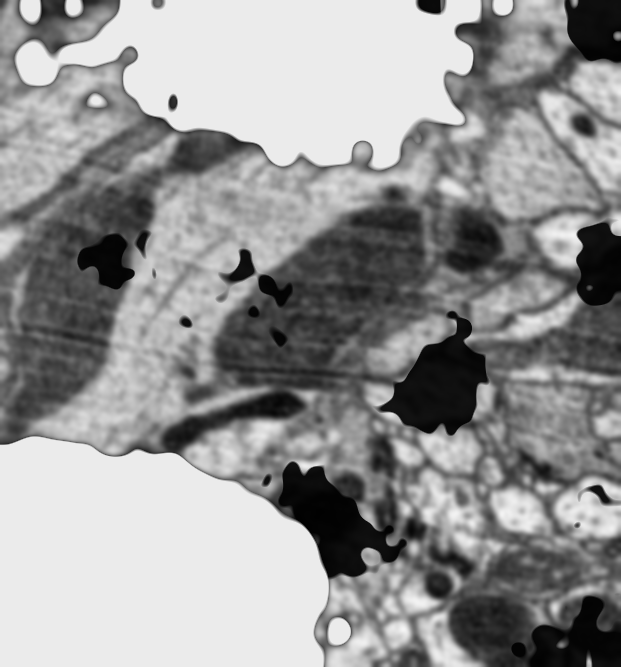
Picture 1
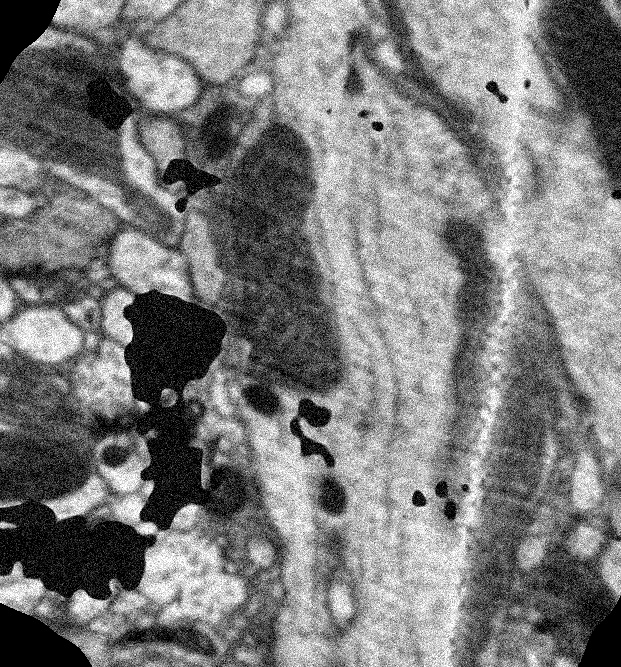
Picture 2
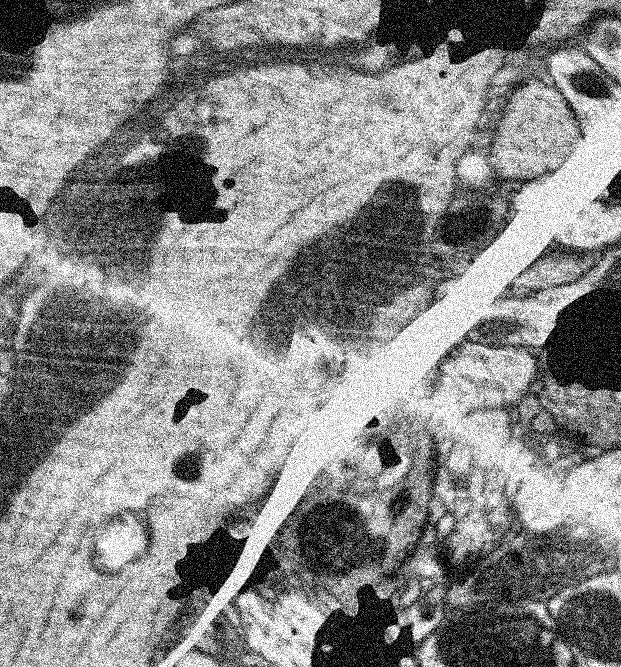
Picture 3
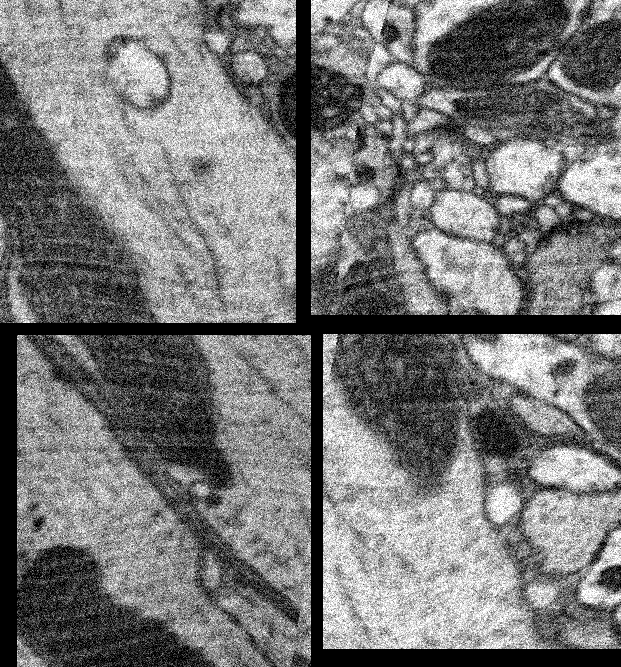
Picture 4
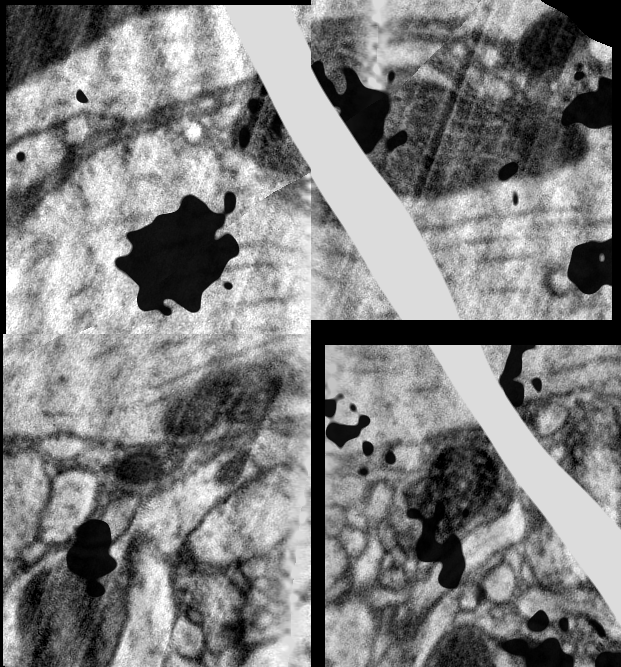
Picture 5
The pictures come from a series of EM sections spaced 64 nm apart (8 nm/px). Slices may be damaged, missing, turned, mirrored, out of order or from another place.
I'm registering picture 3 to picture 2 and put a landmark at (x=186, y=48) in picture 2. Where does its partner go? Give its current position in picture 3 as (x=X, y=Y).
(x=554, y=160)

